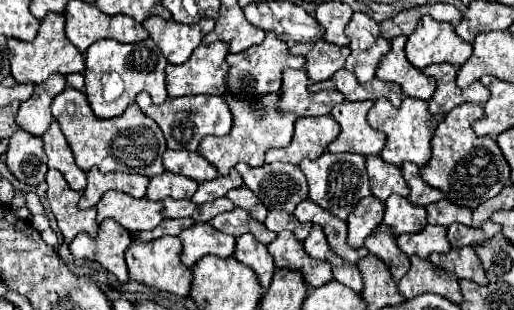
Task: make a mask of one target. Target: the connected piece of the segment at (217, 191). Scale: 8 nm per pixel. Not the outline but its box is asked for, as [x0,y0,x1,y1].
[191,169,243,203]

